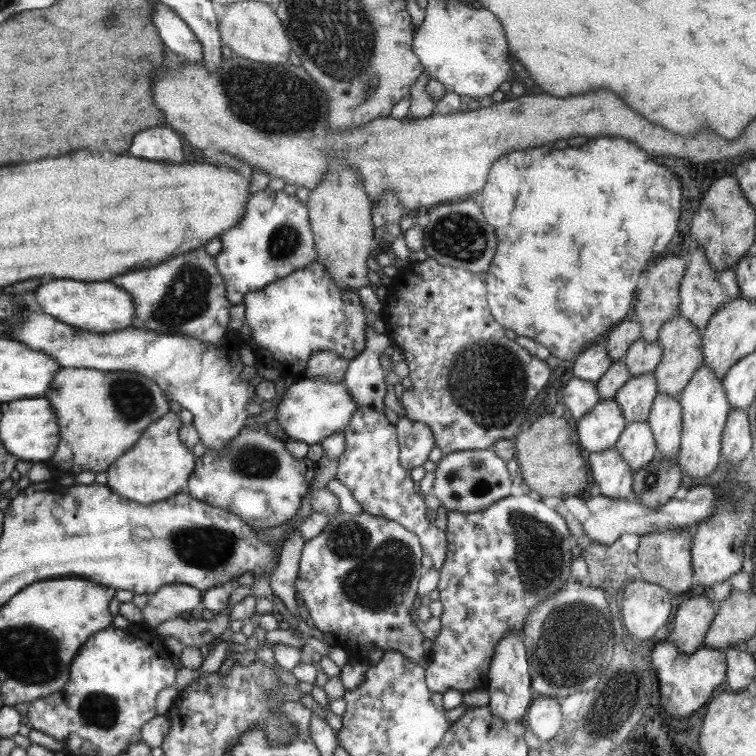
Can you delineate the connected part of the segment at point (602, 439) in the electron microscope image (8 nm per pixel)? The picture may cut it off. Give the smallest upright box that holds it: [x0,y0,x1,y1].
[576,400,627,452]

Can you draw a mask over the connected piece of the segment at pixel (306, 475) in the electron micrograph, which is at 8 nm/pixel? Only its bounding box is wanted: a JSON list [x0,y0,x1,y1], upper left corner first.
[185,423,316,529]

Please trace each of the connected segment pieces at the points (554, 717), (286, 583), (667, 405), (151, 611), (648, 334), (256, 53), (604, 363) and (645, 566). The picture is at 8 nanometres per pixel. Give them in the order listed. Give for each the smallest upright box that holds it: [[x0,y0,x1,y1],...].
[[522,696,562,742],[269,530,305,616],[646,394,683,460],[140,584,202,628],[633,256,686,342],[217,1,290,64],[572,343,612,383],[633,528,691,595]]

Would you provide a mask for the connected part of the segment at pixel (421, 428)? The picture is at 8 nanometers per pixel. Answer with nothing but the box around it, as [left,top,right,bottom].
[395,417,435,471]

